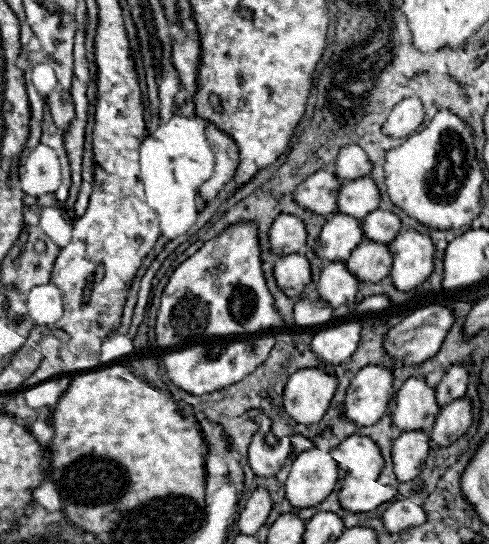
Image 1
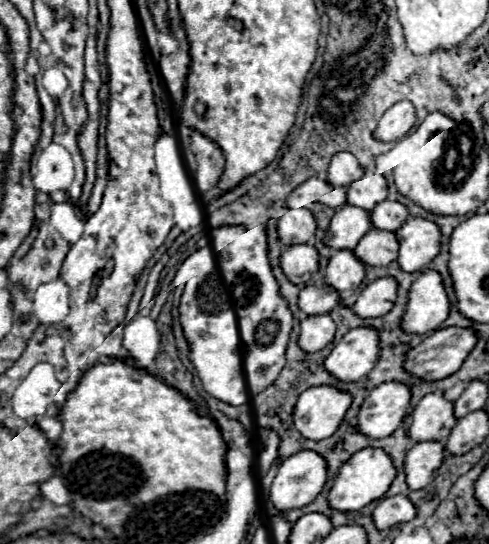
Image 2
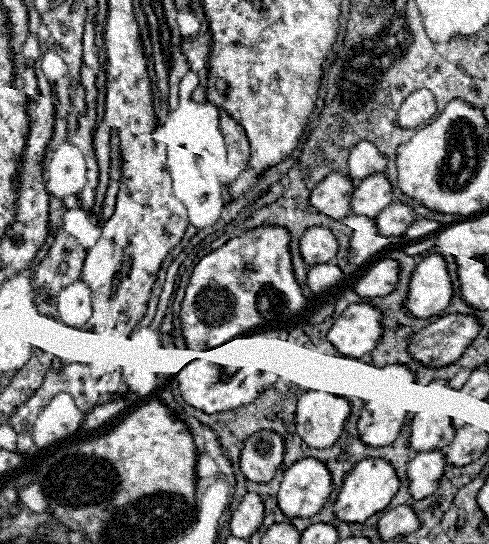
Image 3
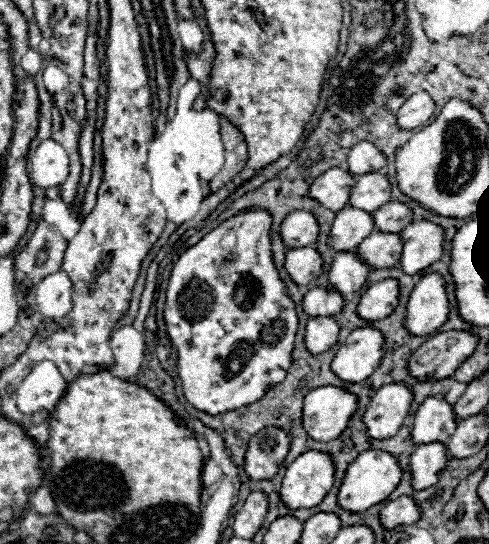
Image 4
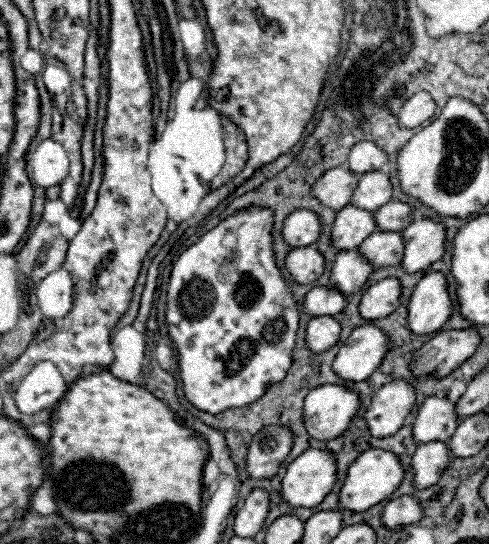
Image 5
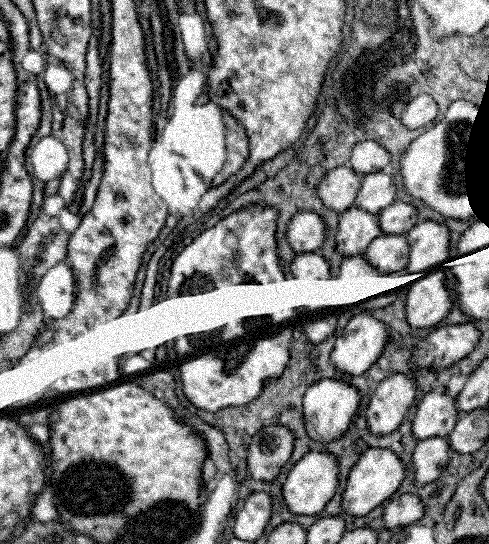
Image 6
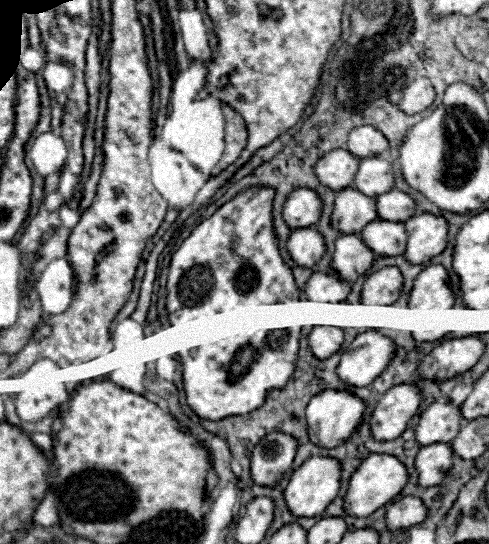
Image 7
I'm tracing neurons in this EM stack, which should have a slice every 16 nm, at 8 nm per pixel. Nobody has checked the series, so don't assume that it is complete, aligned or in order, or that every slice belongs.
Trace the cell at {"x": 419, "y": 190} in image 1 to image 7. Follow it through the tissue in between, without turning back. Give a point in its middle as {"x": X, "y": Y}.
{"x": 447, "y": 159}

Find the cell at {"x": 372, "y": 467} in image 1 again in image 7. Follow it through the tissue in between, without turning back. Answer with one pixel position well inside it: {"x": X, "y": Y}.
{"x": 380, "y": 478}

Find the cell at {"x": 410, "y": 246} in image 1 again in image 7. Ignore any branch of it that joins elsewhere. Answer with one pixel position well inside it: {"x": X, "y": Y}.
{"x": 427, "y": 233}

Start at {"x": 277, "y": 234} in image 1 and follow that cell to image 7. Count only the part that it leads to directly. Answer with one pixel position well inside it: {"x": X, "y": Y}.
{"x": 304, "y": 209}

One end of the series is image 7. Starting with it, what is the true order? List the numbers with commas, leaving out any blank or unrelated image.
7, 6, 5, 4, 3, 2, 1

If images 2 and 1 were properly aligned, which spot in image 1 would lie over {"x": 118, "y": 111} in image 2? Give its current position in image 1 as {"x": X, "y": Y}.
{"x": 106, "y": 111}

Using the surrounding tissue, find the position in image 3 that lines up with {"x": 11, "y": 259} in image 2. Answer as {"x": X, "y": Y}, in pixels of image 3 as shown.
{"x": 30, "y": 265}

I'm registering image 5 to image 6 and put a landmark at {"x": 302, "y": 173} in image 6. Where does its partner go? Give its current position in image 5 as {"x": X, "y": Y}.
{"x": 301, "y": 174}

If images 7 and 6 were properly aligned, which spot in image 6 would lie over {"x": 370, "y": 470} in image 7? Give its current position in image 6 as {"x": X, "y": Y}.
{"x": 368, "y": 466}

